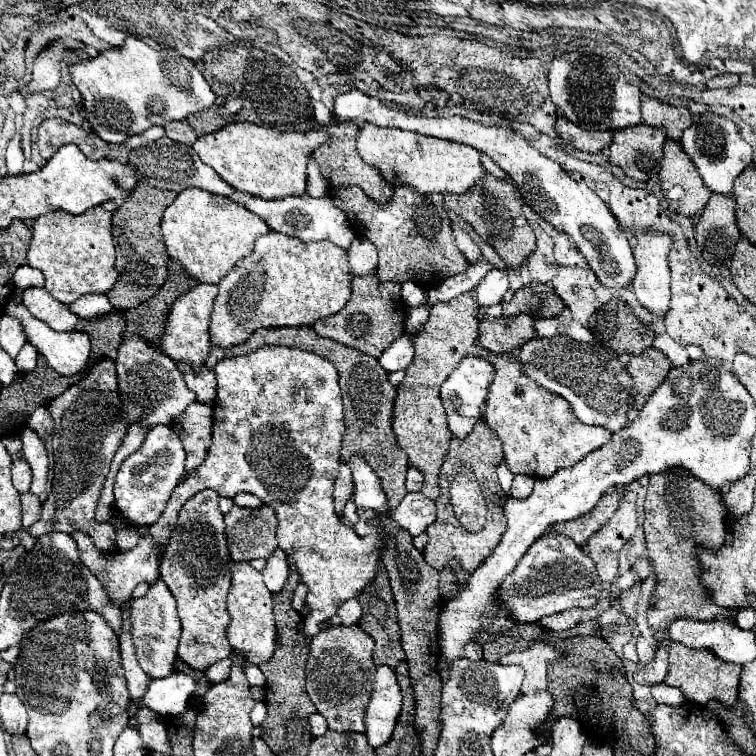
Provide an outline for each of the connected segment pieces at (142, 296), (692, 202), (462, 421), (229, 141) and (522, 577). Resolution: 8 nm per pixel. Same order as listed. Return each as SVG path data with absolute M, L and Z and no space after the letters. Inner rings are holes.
M138 183L136 189L124 199L120 207L112 213L112 235L116 245L116 267L120 271L120 279L112 291L106 293L110 303L120 309L128 311L144 303L148 297L156 295L158 289L166 281L166 265L168 265L168 251L164 245L164 237L160 233L160 219L164 209L176 199L178 193L162 191L152 185Z
M668 139L666 145L664 145L664 157L662 157L662 165L660 165L658 177L660 177L660 185L662 185L662 191L664 191L664 197L668 199L668 201L662 199L662 209L664 209L674 221L678 221L678 223L684 227L686 237L688 237L688 243L692 243L692 241L694 241L694 229L692 229L692 227L694 227L694 221L692 221L692 217L696 217L696 215L702 213L702 209L706 207L706 203L708 203L712 191L710 191L710 189L704 185L704 181L700 179L696 167L692 165L692 159L684 153L682 145L680 145L678 141L672 141L672 139ZM668 205L670 205L670 209L676 209L676 211L674 211L674 213L668 211ZM686 215L688 215L688 217L686 217Z
M468 355L460 361L460 365L444 381L444 385L440 387L440 399L442 399L444 409L446 409L448 429L450 429L452 437L464 439L472 431L472 427L480 419L484 419L482 405L486 403L486 395L490 393L492 379L494 379L494 367L488 361L482 361L482 359L476 359L474 355Z
M234 121L216 133L198 137L192 149L234 189L264 199L280 199L288 195L302 195L306 191L306 157L326 139L328 133L322 129L308 133L276 131L272 127L262 127L248 121Z
M548 533L538 539L530 551L520 559L516 571L500 585L502 605L514 615L516 625L536 623L542 617L566 611L570 607L590 609L602 597L602 581L594 569L588 553L578 547L570 537Z

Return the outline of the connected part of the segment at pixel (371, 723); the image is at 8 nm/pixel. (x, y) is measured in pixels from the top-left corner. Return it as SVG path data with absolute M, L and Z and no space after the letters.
M382 665L376 671L376 685L366 711L366 737L372 747L380 747L390 741L400 709L402 693L396 675L390 667Z

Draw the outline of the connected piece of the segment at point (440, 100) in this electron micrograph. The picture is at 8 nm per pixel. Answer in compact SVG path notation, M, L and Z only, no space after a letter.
M418 89L420 97L428 103L434 103L436 107L444 107L444 103L448 103L448 93L440 91L440 89Z

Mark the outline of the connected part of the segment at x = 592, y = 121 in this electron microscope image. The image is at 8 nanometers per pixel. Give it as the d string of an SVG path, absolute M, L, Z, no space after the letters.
M568 51L550 63L550 97L572 123L598 131L616 131L642 123L640 89L624 79L618 65L594 51Z

